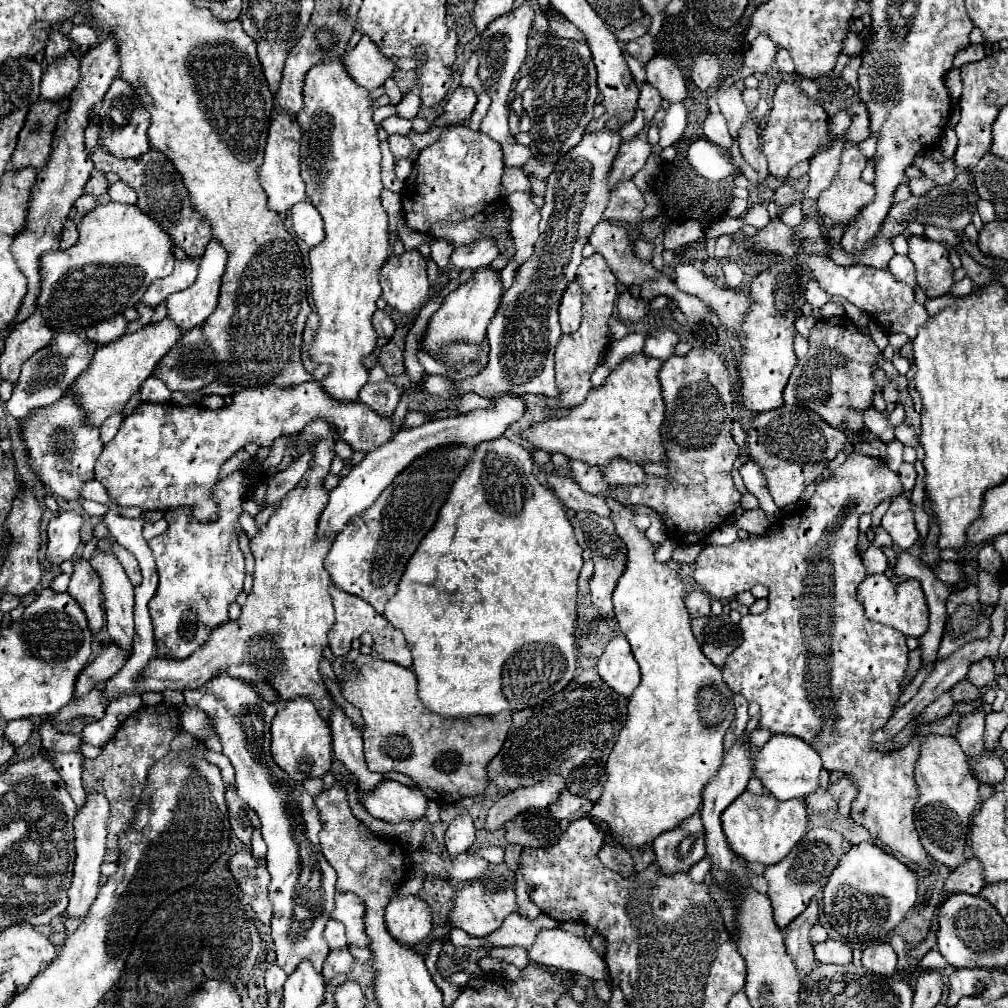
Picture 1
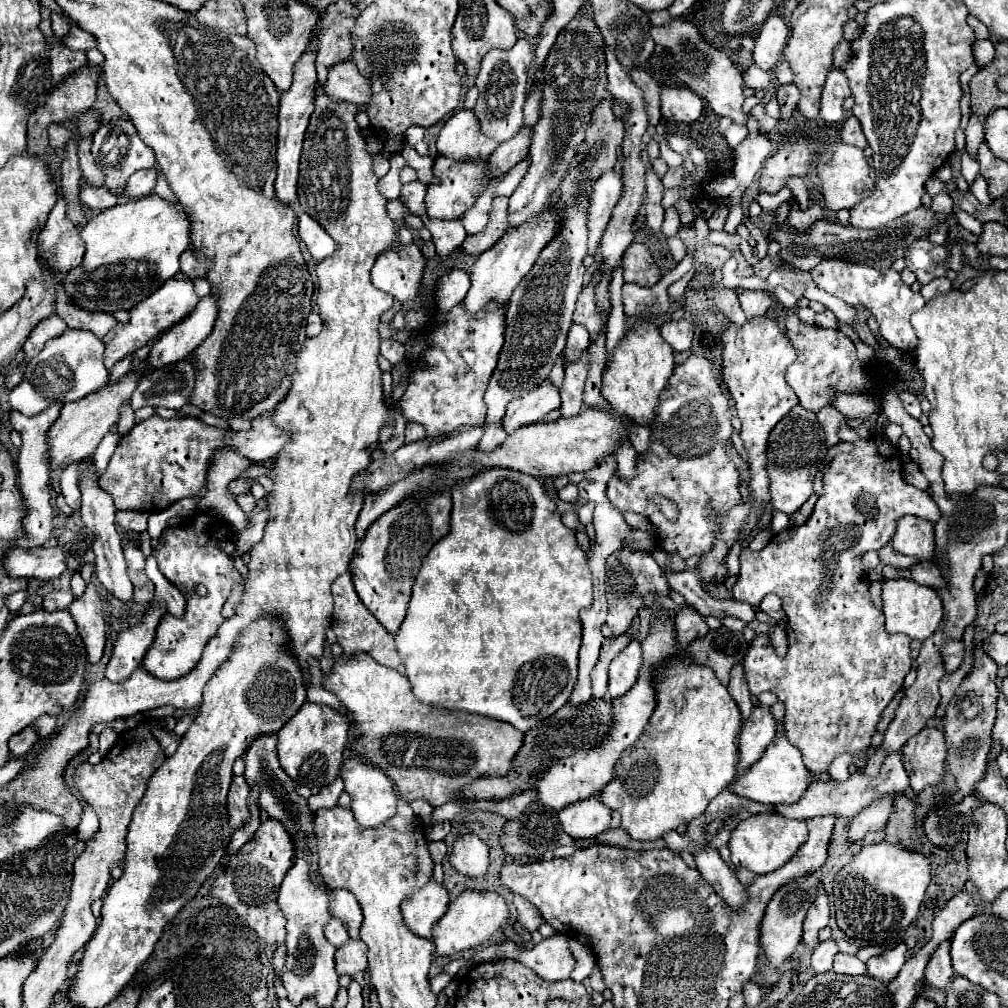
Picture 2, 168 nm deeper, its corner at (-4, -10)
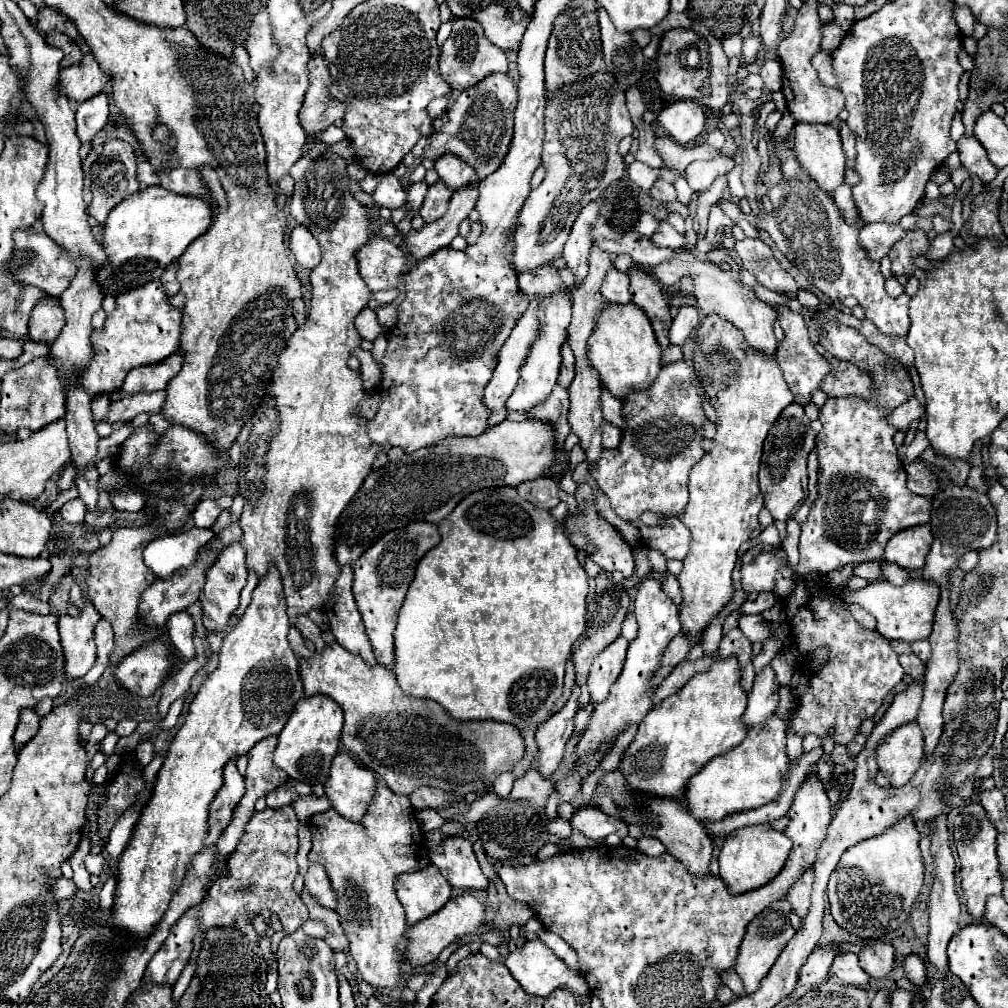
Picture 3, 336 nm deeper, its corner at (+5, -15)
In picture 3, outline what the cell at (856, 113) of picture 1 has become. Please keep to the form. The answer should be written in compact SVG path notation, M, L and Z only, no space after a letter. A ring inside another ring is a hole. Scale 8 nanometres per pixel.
M841 123L841 125L839 125L839 133L841 133L845 157L847 157L849 161L853 161L853 159L855 159L855 137L853 137L851 129L847 127L847 123Z

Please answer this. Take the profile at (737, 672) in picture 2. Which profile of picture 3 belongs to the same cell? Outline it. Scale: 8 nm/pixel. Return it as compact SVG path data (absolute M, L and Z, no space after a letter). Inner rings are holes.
M739 627L731 629L727 635L723 635L721 639L721 647L719 647L719 657L731 657L737 655L741 667L751 659L751 643L749 639L745 639L745 635L741 633Z

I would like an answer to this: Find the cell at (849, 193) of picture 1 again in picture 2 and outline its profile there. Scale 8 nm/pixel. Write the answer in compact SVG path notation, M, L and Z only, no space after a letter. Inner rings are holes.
M844 142L828 144L818 158L818 176L822 180L822 196L828 210L838 212L842 208L854 208L858 202L868 198L874 190L874 182L868 176L870 168L860 148L848 146Z

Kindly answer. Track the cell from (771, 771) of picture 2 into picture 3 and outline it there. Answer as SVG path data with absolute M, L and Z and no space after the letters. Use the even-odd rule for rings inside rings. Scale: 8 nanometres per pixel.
M777 713L769 715L765 727L753 727L747 739L741 741L733 751L711 759L685 789L687 811L699 821L721 821L727 815L757 809L777 799L785 773L789 769L789 757L785 751L785 729L787 723Z

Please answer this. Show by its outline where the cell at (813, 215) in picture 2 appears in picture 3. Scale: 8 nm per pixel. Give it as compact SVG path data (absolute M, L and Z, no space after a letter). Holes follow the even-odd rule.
M789 111L783 113L783 121L779 121L779 125L775 127L773 135L771 135L771 141L773 141L773 149L775 149L775 155L779 157L781 161L781 173L783 173L783 179L781 183L777 183L775 187L769 189L767 197L773 205L773 211L771 213L749 213L747 215L747 221L753 225L753 227L759 227L763 231L769 233L769 237L775 241L777 249L807 277L807 281L811 285L815 285L825 297L829 297L831 301L841 301L843 297L849 297L853 295L859 305L863 307L865 311L865 317L871 319L881 333L885 335L907 335L909 331L909 295L901 295L901 297L889 297L883 283L885 283L885 277L879 269L879 261L873 261L869 259L869 253L865 249L861 249L861 243L859 243L859 225L851 225L845 221L843 213L837 209L835 201L831 195L825 195L825 191L821 191L821 187L817 187L817 183L813 183L813 179L809 179L809 173L803 171L803 167L797 163L797 157L795 157L795 151L791 149L791 131L793 131L795 123L793 123L793 117L789 115Z

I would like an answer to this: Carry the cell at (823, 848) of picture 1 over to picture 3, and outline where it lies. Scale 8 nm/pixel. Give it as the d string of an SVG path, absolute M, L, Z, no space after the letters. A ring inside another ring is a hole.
M779 899L775 903L771 903L765 911L761 911L749 925L747 925L747 933L741 941L739 947L739 955L735 959L735 971L743 981L745 987L745 995L755 993L759 989L759 983L765 979L765 975L769 973L769 969L775 965L779 953L783 951L783 947L789 943L789 939L795 935L795 929L789 923L789 913L791 913L791 905L785 899Z

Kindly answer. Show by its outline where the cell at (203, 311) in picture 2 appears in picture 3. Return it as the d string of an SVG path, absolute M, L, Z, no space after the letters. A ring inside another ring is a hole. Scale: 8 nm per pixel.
M177 351L169 359L163 359L161 363L137 367L127 375L121 391L127 395L161 391L167 387L169 379L173 379L181 371L181 363L183 363L183 353Z

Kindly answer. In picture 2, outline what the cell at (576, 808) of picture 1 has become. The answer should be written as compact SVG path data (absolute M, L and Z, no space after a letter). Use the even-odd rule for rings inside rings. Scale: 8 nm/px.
M592 796L560 810L558 820L566 834L570 834L574 840L580 840L604 832L610 826L610 812L610 808Z

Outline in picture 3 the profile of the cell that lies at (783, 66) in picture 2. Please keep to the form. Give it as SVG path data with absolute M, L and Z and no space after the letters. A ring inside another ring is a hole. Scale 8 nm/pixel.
M765 59L763 65L761 65L759 75L761 75L765 87L771 93L775 93L775 91L781 89L781 75L783 75L783 71L781 71L781 65L779 65L777 59Z

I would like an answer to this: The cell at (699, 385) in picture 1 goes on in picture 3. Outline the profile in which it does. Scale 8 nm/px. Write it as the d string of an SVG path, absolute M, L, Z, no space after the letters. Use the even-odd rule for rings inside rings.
M677 361L671 365L661 367L659 377L651 383L649 389L645 391L631 391L625 399L623 399L623 419L625 419L625 427L623 427L623 439L621 439L621 447L617 447L617 451L609 451L603 449L601 459L597 463L591 465L591 477L595 477L597 485L603 489L603 493L607 495L607 499L611 501L613 511L623 519L629 521L631 525L635 525L641 531L643 541L647 543L647 547L661 551L667 559L683 559L689 551L689 543L691 543L691 533L689 529L683 525L683 521L679 519L679 513L685 509L689 493L687 493L687 475L689 469L703 457L703 449L701 449L701 425L705 421L705 413L701 407L703 395L701 395L701 383L695 377L695 371L691 365L687 365L685 361ZM645 511L653 511L663 519L663 525L645 525L639 517Z

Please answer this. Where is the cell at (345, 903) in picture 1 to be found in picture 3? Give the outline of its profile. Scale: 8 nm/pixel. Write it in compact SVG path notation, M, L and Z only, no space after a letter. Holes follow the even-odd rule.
M309 863L309 869L305 873L305 889L309 891L311 897L317 899L319 905L335 909L335 895L321 863Z

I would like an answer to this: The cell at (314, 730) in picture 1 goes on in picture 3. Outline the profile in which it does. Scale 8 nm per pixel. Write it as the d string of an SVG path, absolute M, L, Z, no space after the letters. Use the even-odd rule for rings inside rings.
M327 695L305 697L301 699L301 703L297 703L293 715L283 727L273 761L295 781L309 785L325 783L329 775L331 759L339 749L341 727L343 727L343 709L331 697Z

